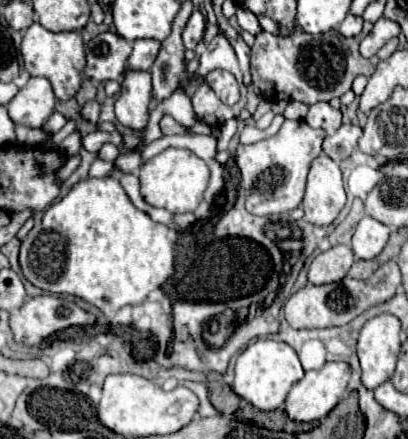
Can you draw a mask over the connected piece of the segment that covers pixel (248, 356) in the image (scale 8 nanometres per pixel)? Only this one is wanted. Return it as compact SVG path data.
M260 338L252 342L236 360L236 378L232 382L232 390L248 400L258 410L276 410L284 404L290 388L302 380L304 370L298 360L298 354L286 342L276 342L272 338Z

